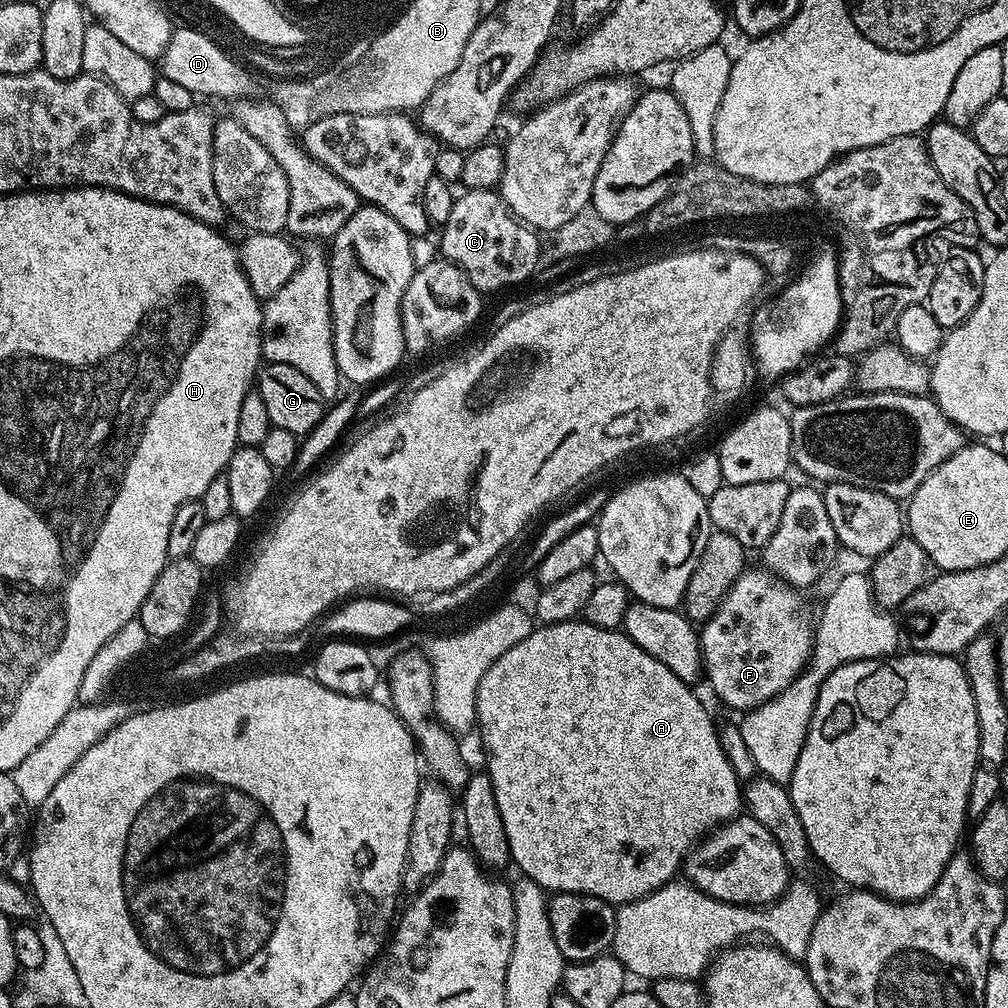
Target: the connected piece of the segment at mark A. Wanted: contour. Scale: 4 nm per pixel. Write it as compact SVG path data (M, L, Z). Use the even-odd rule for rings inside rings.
M583 618L533 627L531 634L526 638L522 638L522 642L518 642L510 650L506 650L506 654L502 654L502 658L498 658L498 662L494 662L494 666L490 666L490 670L486 670L486 674L478 686L476 722L478 733L480 732L480 740L484 743L484 752L488 755L486 771L488 777L494 782L494 798L498 798L498 810L502 814L502 826L506 826L508 855L511 863L513 865L517 864L521 868L519 871L523 875L530 877L534 882L538 882L540 888L552 894L557 892L577 892L583 896L602 898L605 902L613 906L629 904L631 900L641 900L644 896L649 896L654 890L661 888L663 884L673 883L681 871L685 856L692 851L697 841L707 836L708 833L716 831L720 825L728 823L729 820L736 819L742 808L742 782L734 774L734 770L722 750L718 724L712 721L711 714L704 709L703 702L692 691L694 691L693 685L688 684L682 678L678 678L666 666L662 666L662 662L658 662L658 658L650 658L650 654L646 654L646 650L642 650L642 646L635 644L623 630L599 628L588 623Z

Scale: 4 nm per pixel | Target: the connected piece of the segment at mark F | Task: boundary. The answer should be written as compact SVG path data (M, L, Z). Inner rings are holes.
M749 567L736 579L734 586L730 586L716 613L703 621L699 634L706 661L706 680L708 676L708 684L712 687L713 694L726 707L737 708L737 713L743 714L762 706L770 698L786 690L786 686L790 686L790 682L804 671L806 664L803 659L800 661L800 656L809 655L810 645L816 639L814 612L808 609L804 596L801 589L778 579L763 567Z

